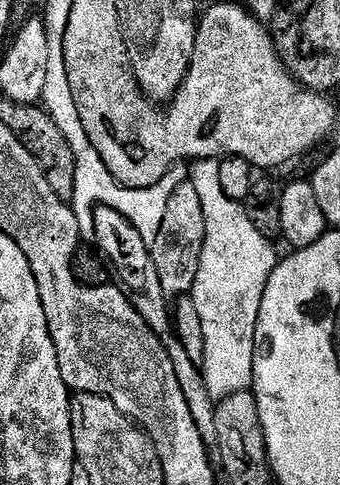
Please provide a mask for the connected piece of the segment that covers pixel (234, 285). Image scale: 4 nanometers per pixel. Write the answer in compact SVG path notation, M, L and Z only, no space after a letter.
M195 177L190 182L199 194L205 227L200 269L191 292L203 328L203 359L200 369L201 376L207 381L207 393L211 393L214 401L220 401L240 391L248 391L253 386L255 325L258 324L259 309L262 308L267 281L279 262L279 255L275 253L274 242L253 227L247 207L242 202L227 197L216 177Z

